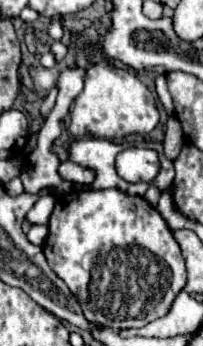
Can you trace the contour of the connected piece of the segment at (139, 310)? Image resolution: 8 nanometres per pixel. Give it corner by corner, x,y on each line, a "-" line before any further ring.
116,188
74,190
56,200
48,228
50,234
42,246
46,260
78,298
82,312
90,322
114,330
142,328
148,322
162,318
186,284
186,268
178,242
164,218
160,218
142,196
130,196

